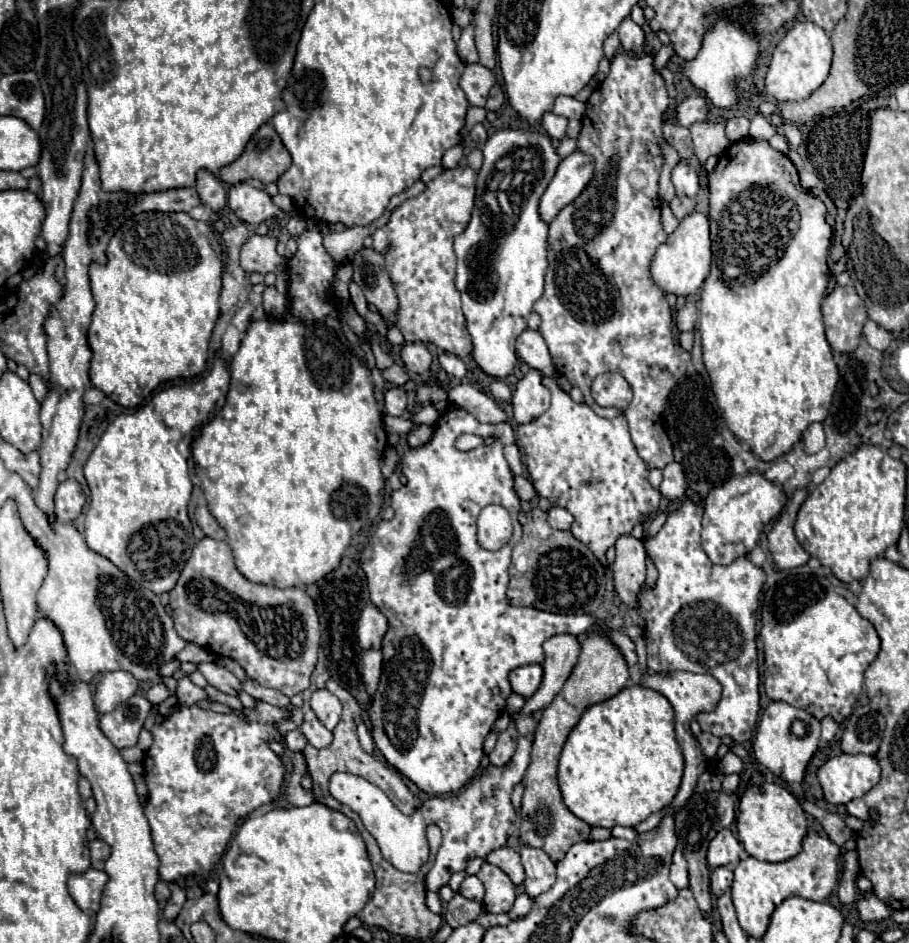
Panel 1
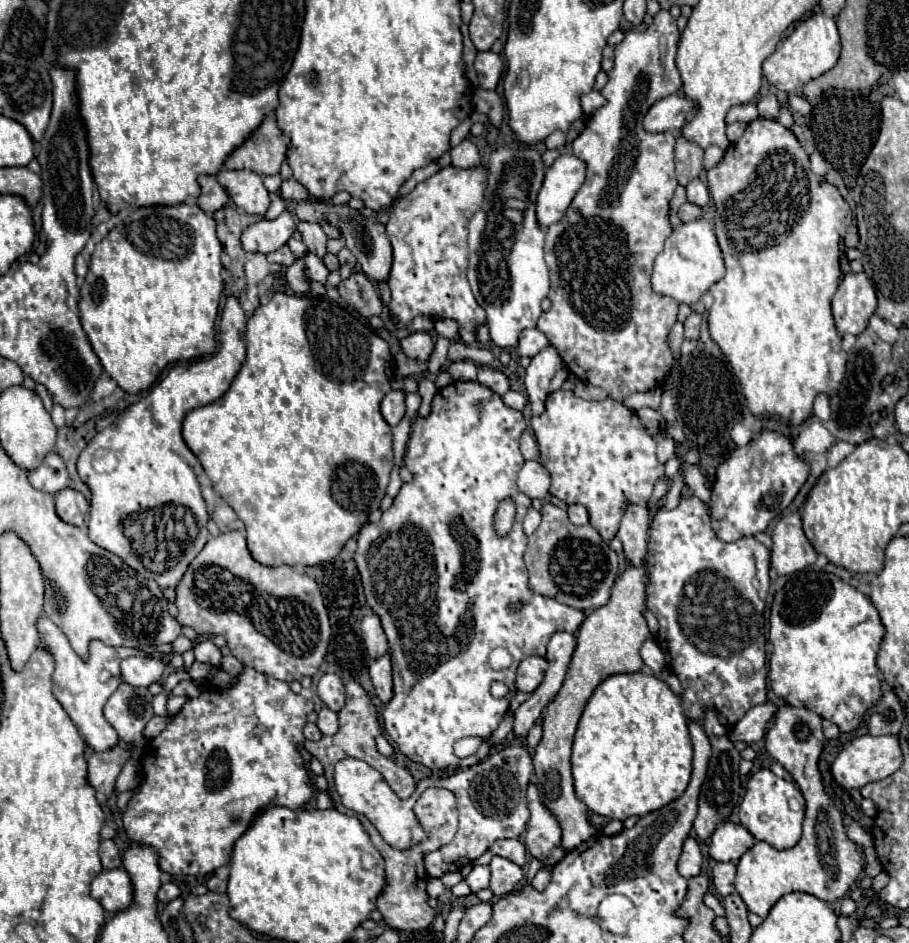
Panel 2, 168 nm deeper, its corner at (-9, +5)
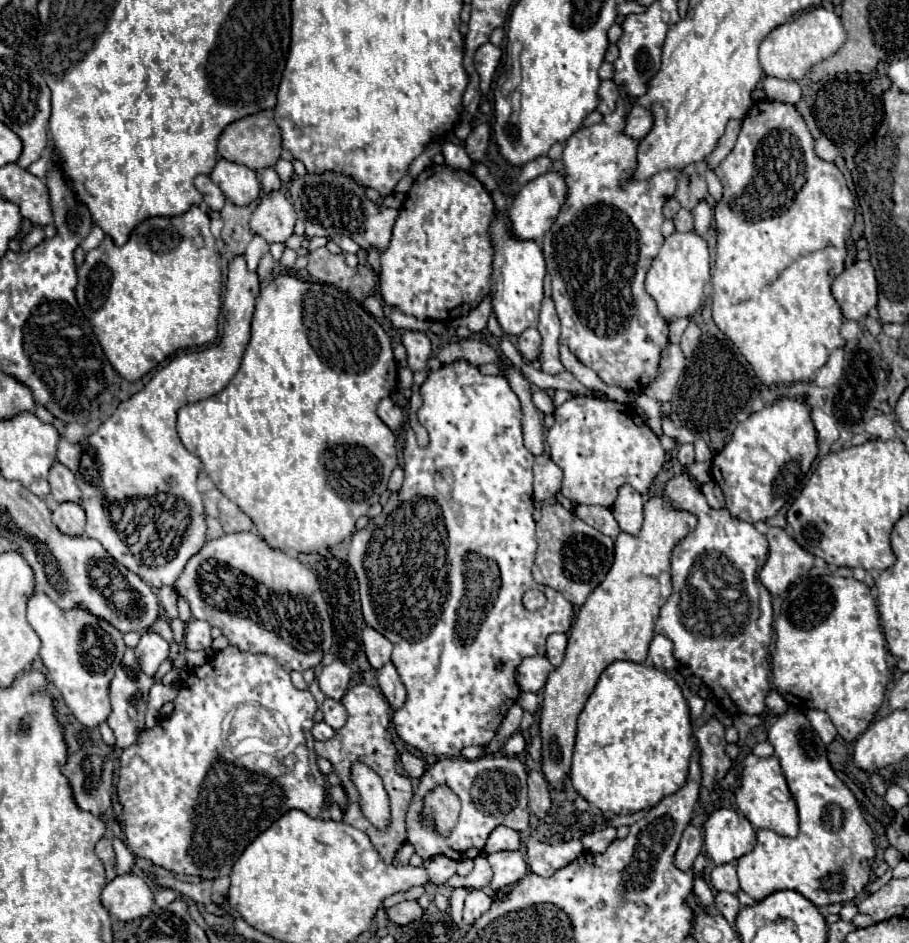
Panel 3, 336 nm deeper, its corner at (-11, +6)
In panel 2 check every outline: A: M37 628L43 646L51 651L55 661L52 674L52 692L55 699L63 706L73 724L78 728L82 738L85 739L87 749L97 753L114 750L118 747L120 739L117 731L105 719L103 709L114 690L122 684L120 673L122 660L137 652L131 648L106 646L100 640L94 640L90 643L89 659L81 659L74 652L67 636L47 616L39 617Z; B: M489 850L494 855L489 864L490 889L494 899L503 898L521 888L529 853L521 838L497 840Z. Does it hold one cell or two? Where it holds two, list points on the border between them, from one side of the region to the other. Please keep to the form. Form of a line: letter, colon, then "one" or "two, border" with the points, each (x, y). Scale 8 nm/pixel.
A: one
B: two, border (494, 855), (506, 857), (524, 868)

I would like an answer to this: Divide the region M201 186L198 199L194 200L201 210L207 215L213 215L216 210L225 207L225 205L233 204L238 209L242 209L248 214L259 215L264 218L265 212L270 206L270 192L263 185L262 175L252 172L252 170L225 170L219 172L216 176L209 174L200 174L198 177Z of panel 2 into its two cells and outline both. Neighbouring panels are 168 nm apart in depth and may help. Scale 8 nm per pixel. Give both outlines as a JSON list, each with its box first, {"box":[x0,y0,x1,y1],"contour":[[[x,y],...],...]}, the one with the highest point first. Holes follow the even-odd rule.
[{"box":[216,169,271,218],"contour":[[[222,169],[216,177],[230,196],[231,204],[248,214],[264,218],[271,199],[270,192],[263,185],[262,175],[252,170]]]},{"box":[194,174,231,215],"contour":[[[200,174],[198,177],[201,186],[198,199],[194,200],[207,215],[213,215],[216,210],[231,204],[230,196],[225,188],[219,184],[217,177],[209,174]]]}]

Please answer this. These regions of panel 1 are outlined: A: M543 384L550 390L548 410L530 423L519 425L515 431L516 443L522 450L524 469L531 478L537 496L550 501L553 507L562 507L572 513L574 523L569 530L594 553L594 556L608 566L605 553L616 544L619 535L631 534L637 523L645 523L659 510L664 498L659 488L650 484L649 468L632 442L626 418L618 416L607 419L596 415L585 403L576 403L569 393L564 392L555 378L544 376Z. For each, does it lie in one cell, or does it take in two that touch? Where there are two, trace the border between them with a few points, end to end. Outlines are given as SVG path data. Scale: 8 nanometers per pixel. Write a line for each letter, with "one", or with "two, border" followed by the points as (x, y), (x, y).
A: one

